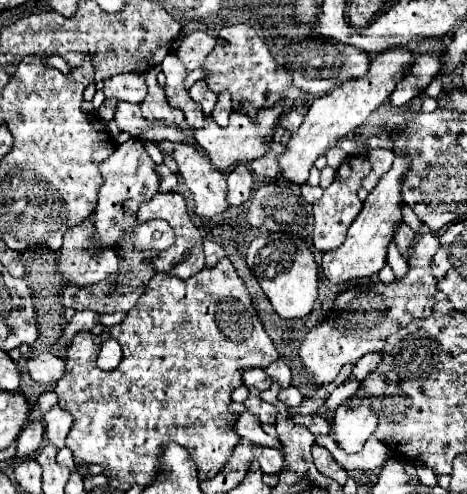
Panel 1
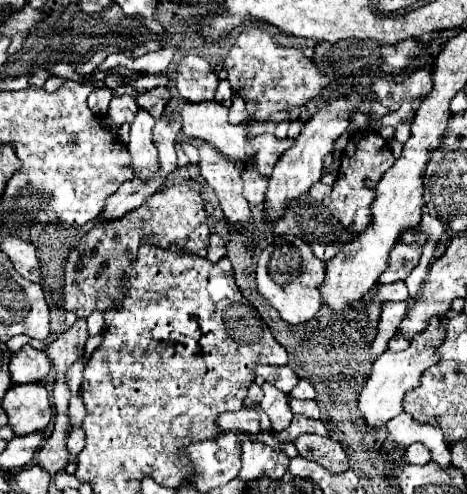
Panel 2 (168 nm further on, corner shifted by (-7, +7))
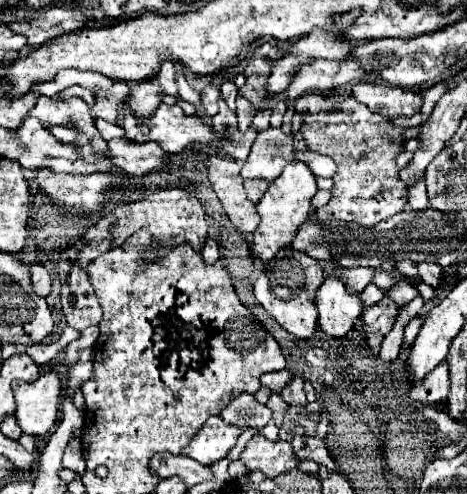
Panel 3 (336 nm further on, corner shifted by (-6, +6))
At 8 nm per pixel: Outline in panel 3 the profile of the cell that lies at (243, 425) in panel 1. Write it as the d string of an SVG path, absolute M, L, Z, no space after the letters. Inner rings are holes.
M211 416L199 434L191 440L191 446L185 446L181 454L201 462L201 464L213 464L227 456L227 452L235 446L239 434L243 430L235 424L227 424L221 416Z

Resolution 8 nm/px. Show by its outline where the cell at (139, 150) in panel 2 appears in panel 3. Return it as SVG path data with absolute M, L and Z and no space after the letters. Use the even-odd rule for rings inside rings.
M139 82L131 86L129 108L141 122L149 122L161 102L161 90L153 82Z

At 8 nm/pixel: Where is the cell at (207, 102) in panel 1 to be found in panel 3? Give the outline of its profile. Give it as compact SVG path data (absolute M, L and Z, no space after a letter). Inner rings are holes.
M225 80L223 84L221 84L221 96L225 98L225 102L227 102L227 106L231 108L231 110L235 110L235 98L237 98L237 86L231 82L231 80Z

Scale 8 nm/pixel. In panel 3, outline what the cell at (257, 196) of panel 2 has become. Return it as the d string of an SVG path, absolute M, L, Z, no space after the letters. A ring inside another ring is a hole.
M245 180L247 198L249 198L253 204L257 204L259 198L261 198L261 194L267 190L267 186L269 186L269 182L265 182L265 180Z

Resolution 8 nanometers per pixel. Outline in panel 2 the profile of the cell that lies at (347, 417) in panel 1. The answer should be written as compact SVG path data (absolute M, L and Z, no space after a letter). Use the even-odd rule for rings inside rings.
M436 317L430 325L426 325L424 333L418 333L410 347L406 351L398 351L398 353L392 353L392 351L384 351L376 361L374 361L374 367L372 367L372 375L368 377L360 397L358 397L358 407L366 419L366 425L370 429L374 427L382 427L386 425L392 417L400 415L404 411L402 407L402 401L404 401L404 395L414 389L422 377L422 373L434 365L438 361L438 351L436 347L440 347L440 343L444 341L444 325L442 325L442 319L444 317Z

